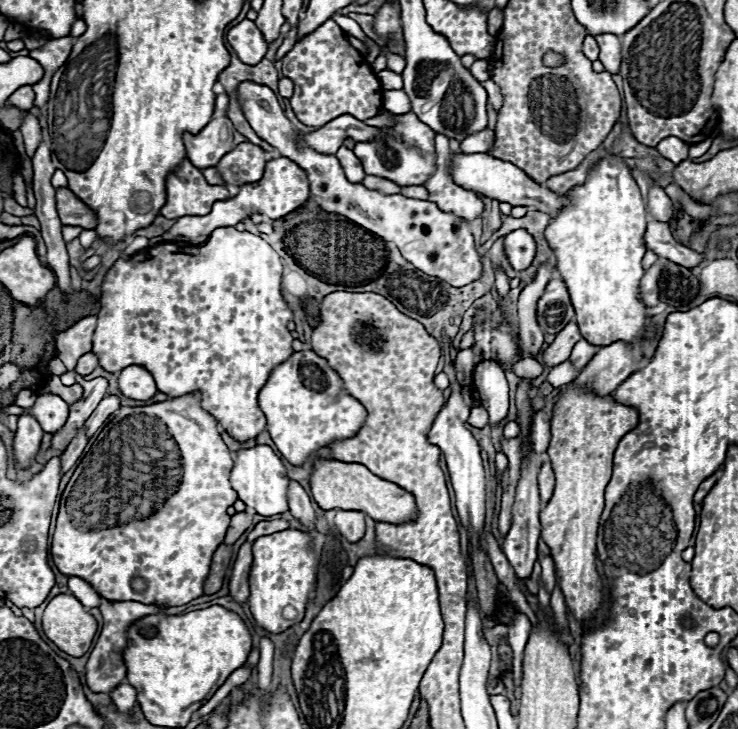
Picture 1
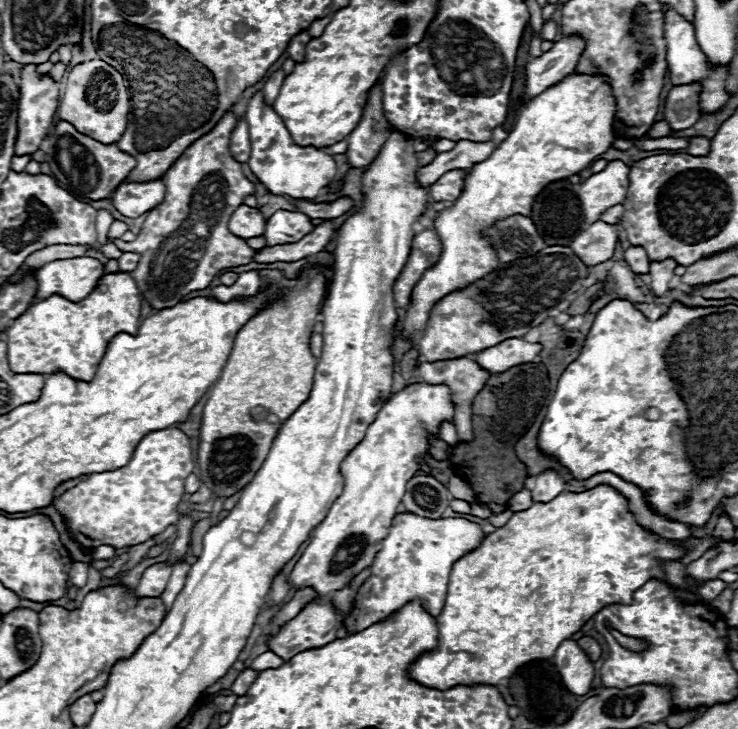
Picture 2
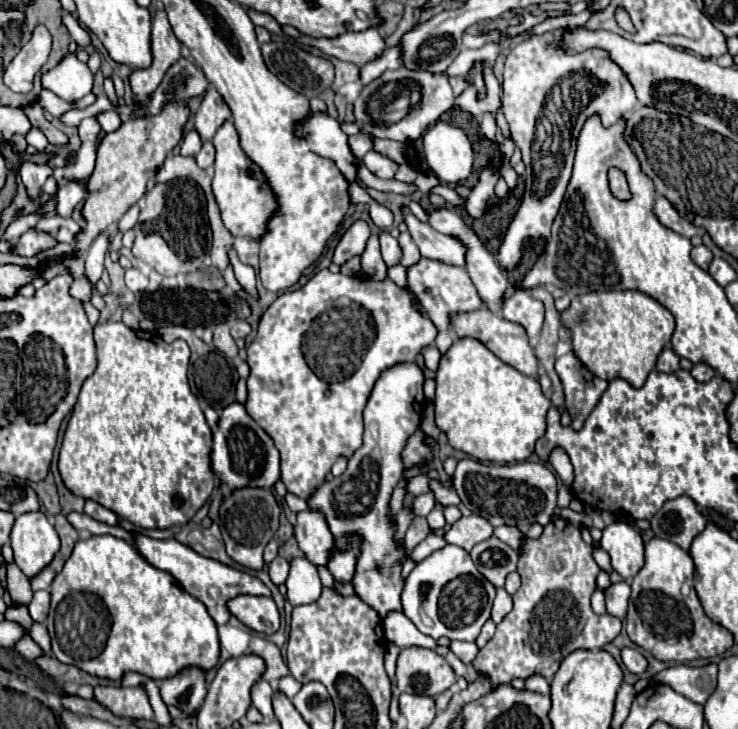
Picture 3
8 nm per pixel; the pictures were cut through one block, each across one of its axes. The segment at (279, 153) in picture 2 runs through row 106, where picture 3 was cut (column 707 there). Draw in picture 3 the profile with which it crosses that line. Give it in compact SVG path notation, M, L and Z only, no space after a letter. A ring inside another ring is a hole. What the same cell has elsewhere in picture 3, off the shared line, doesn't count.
M702 244L702 246L696 246L692 250L692 260L702 268L702 270L708 270L710 262L712 262L712 252Z

